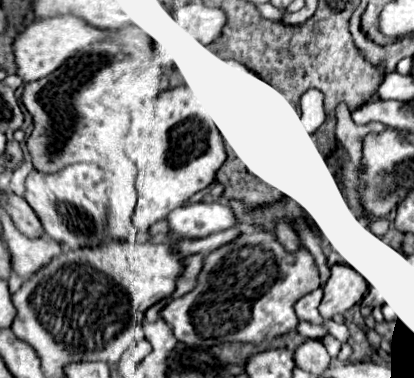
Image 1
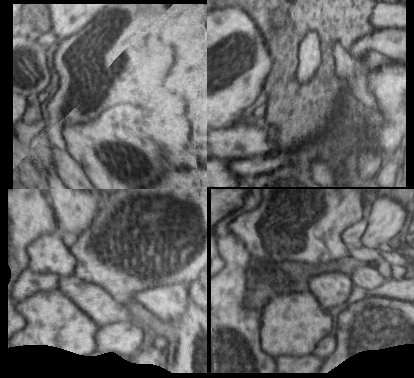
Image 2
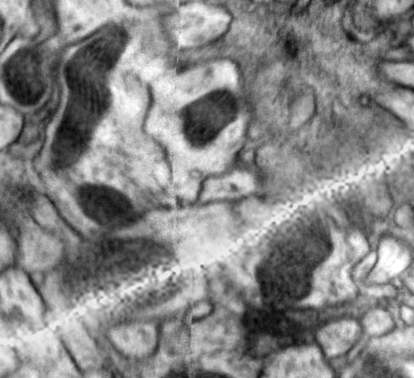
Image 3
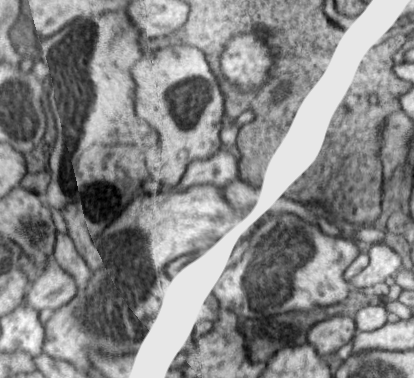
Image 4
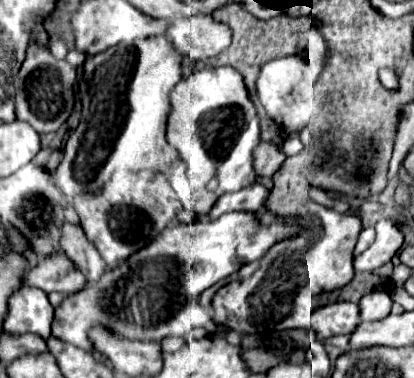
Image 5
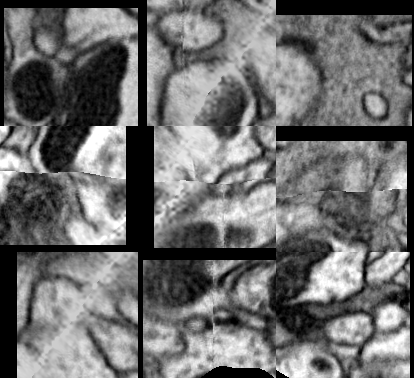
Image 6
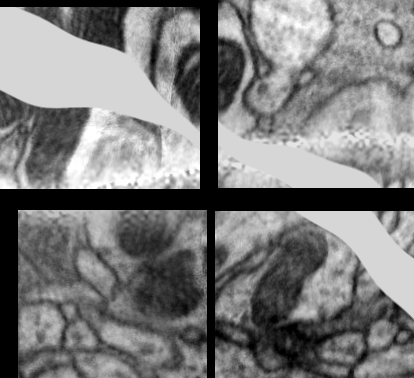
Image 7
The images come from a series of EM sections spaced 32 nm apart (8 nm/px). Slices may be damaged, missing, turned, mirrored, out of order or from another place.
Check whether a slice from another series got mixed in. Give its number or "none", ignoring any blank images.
none

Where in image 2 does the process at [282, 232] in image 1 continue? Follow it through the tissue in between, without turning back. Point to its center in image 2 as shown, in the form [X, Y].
[322, 174]

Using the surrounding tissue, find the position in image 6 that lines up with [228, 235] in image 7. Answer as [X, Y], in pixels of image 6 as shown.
[257, 218]

